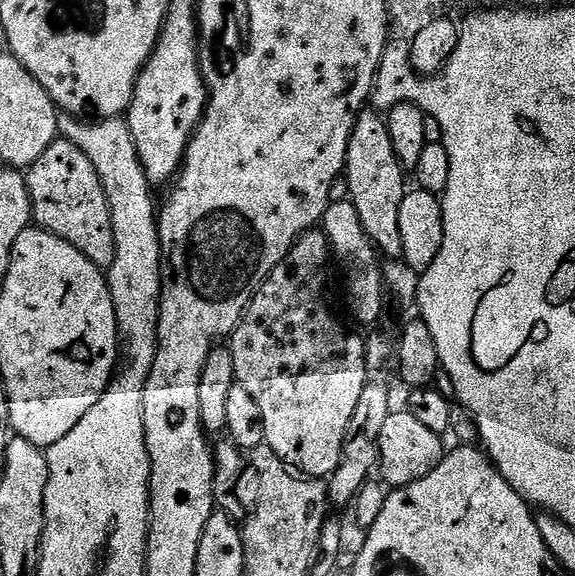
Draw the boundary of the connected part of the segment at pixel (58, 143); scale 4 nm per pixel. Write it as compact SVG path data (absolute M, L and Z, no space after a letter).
M58 138L27 169L28 189L32 195L32 218L39 227L70 242L74 250L86 254L90 262L107 270L116 257L112 215L102 182L94 170L94 162L69 140Z

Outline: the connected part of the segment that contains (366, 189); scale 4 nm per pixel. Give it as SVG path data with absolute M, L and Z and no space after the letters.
M375 110L361 112L350 134L346 165L346 181L348 180L346 196L352 201L354 210L358 210L358 218L381 257L400 258L404 255L402 229L398 227L398 210L402 210L402 198L406 191L404 176L406 170L398 162L398 154L394 154L385 117Z

